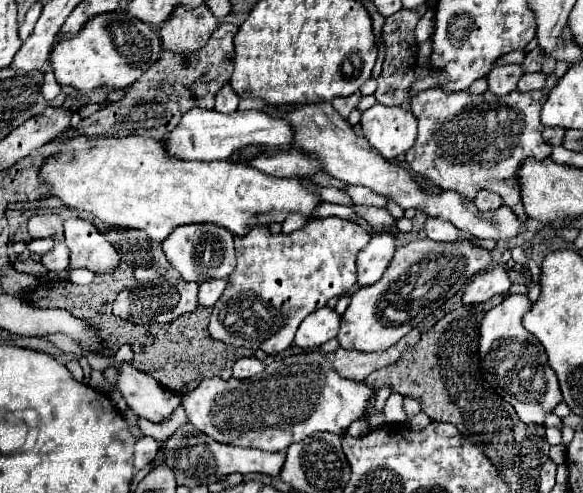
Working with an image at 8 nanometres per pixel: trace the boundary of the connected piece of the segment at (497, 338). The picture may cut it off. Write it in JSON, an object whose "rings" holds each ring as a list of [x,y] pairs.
{"rings":[[[508,295],[500,305],[486,311],[478,325],[478,357],[482,375],[488,379],[490,387],[516,409],[518,419],[526,425],[542,427],[546,415],[562,403],[562,393],[556,373],[548,365],[544,347],[522,325],[522,317],[530,311],[530,307],[532,301],[526,295]]]}

